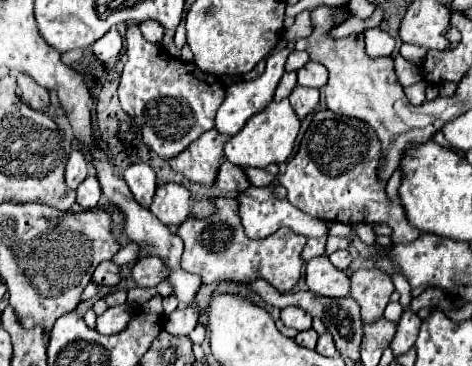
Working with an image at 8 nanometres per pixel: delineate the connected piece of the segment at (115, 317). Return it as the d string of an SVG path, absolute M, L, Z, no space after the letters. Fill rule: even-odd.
M127 305L109 307L105 313L97 315L95 329L99 333L105 333L105 335L111 335L115 331L121 331L121 327L125 327L125 323L129 321L129 315L131 315L131 311L127 309Z

